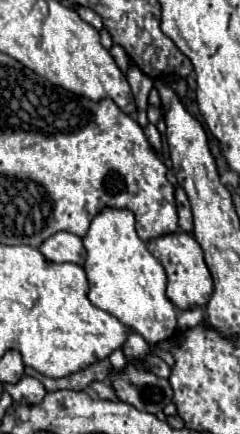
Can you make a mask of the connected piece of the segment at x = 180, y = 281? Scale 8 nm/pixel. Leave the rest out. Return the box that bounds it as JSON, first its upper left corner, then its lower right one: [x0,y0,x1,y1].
[146,232,214,310]

